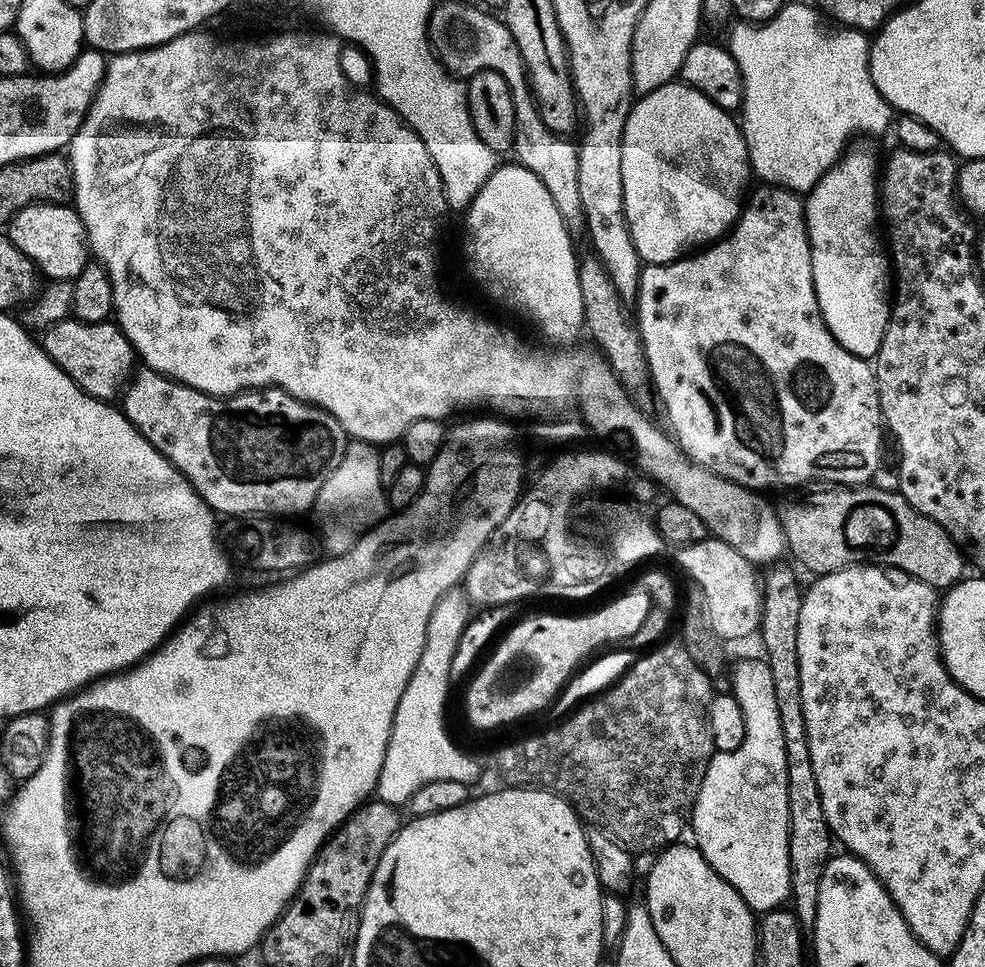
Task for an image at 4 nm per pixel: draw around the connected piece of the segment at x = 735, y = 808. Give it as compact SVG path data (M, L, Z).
M760 658L757 660L744 660L732 672L731 695L736 697L738 706L742 706L742 718L746 718L746 738L742 738L742 746L733 752L713 751L710 762L706 766L703 776L700 777L700 789L695 795L695 800L690 809L690 832L696 835L694 844L706 858L706 862L718 875L721 876L738 894L753 913L763 914L775 912L781 907L783 900L787 901L792 894L790 882L790 858L788 857L788 782L786 780L786 742L782 736L782 718L778 716L778 698L774 698L774 678L770 674L770 666Z

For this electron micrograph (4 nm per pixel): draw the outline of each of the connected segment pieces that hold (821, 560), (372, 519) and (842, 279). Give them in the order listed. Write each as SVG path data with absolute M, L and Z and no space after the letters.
M824 484L808 486L792 494L797 496L790 497L778 508L784 542L790 556L792 552L793 558L806 571L816 576L824 576L827 572L849 568L855 564L874 564L926 582L937 590L947 590L965 579L965 553L941 524L914 510L914 506L910 506L910 502L906 502L906 498L900 495L899 491L887 492L884 488L872 487Z
M349 443L342 462L338 462L338 470L322 482L314 505L314 517L324 535L325 553L340 556L385 515L386 488L383 483L380 485L380 456L376 452L379 451L371 444Z
M849 147L804 200L808 244L812 248L812 282L824 324L835 340L858 357L870 360L881 344L890 311L890 256L876 237L878 228L878 160L868 148Z

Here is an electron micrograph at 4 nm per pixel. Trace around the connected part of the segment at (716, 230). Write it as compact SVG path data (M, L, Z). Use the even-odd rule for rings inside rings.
M671 82L666 85L662 85L661 88L655 89L653 92L648 95L641 95L639 99L635 101L632 105L632 112L628 116L628 121L624 127L624 145L622 146L622 182L623 182L623 200L624 200L624 213L627 216L627 226L631 232L631 240L634 242L635 249L638 250L641 261L649 264L669 264L671 261L679 259L686 251L689 251L691 248L689 246L694 246L693 248L700 248L709 243L721 238L725 235L731 227L739 219L739 215L742 211L744 204L744 197L742 194L748 180L748 176L751 177L751 164L749 162L748 147L745 144L744 134L739 123L736 124L732 121L733 117L729 113L725 112L723 108L718 107L714 102L710 102L710 98L706 98L700 93L699 88L690 88L687 84L683 82Z

